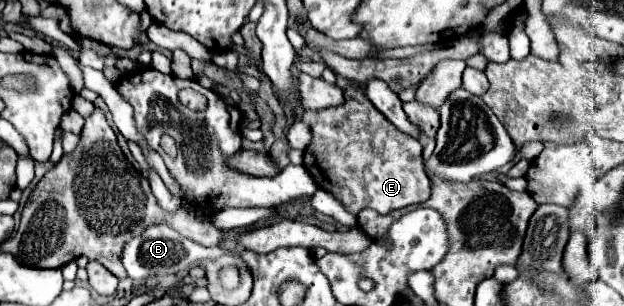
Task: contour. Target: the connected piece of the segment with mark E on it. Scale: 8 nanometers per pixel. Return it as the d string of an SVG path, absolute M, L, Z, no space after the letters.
M350 83L344 89L344 97L346 103L338 105L338 107L328 107L328 109L320 109L320 111L304 111L302 121L308 123L310 131L312 131L312 141L304 151L304 167L310 169L316 167L318 171L308 171L312 177L316 177L318 181L330 183L332 187L340 187L340 189L324 189L330 191L336 201L348 209L348 213L358 215L362 209L374 209L378 213L390 213L394 209L402 209L414 203L424 203L430 197L430 179L426 177L424 169L422 169L422 147L418 139L412 139L410 135L404 135L402 131L398 131L396 127L392 127L392 123L388 123L388 119L384 119L384 115L372 105L372 101L368 101L366 91L360 85Z

